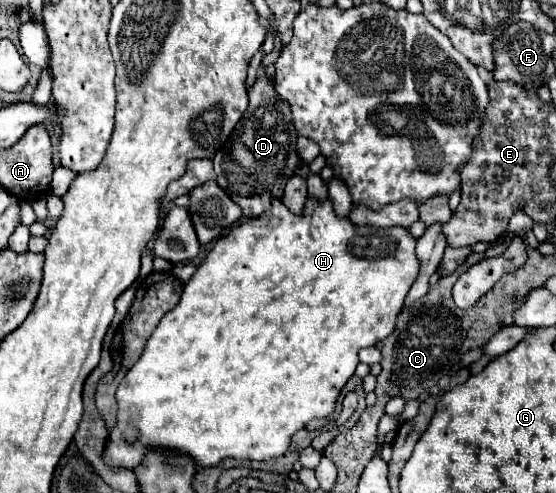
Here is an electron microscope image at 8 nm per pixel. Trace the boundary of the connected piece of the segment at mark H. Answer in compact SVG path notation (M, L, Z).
M308 198L304 206L304 214L292 214L280 200L272 202L272 208L258 218L250 218L244 224L234 226L226 236L218 238L214 248L208 252L204 262L196 268L192 278L184 284L182 298L174 310L170 310L152 332L140 360L126 372L122 382L116 390L118 400L118 422L110 430L104 446L104 464L110 468L126 468L134 470L140 466L144 454L148 450L174 450L186 454L194 460L200 468L210 468L220 464L224 458L238 458L238 460L268 460L282 456L292 436L304 428L314 416L330 416L336 404L336 398L344 384L354 376L358 366L358 350L366 346L374 346L382 338L386 338L394 330L396 316L404 304L408 290L412 288L418 276L418 258L414 254L416 240L408 234L406 228L390 228L380 230L374 226L354 226L348 218L338 218L332 210L330 200L324 204Z

